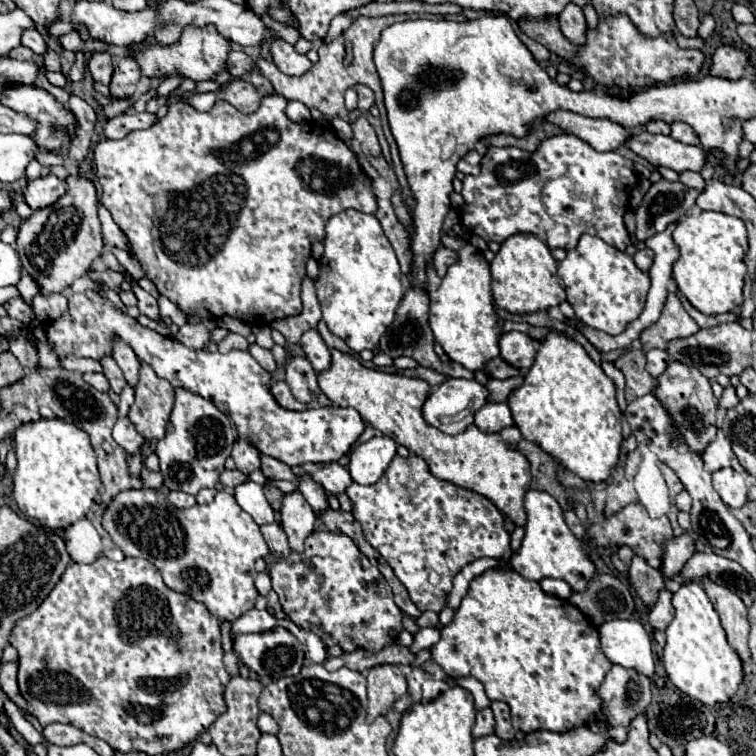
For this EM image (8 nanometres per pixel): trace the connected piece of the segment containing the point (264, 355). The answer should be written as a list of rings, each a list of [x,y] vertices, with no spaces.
[[[252,344],[252,346],[250,346],[250,354],[252,354],[252,356],[258,360],[258,364],[260,364],[264,370],[268,370],[270,374],[276,370],[276,362],[274,362],[270,350],[264,350],[264,348],[260,348],[258,344]]]

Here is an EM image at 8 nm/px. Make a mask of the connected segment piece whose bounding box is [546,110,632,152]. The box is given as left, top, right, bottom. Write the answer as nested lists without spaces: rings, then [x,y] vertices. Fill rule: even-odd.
[[[556,110],[556,112],[548,114],[546,120],[562,126],[568,134],[582,138],[584,142],[594,146],[598,152],[616,150],[628,138],[632,138],[632,130],[628,130],[626,126],[620,126],[618,122],[612,122],[608,118],[588,118],[588,116],[580,116],[574,112]]]

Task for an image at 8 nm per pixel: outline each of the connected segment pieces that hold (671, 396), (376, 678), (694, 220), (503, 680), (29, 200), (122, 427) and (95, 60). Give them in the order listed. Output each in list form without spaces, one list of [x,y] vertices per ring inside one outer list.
[[[674,360],[664,370],[664,374],[658,376],[658,388],[654,390],[654,394],[680,424],[680,432],[686,438],[686,442],[690,444],[690,448],[696,450],[698,454],[702,454],[702,450],[714,440],[716,430],[718,430],[716,416],[714,416],[718,404],[712,394],[710,380],[704,378],[704,374],[700,374],[700,370],[696,370],[694,366],[684,366],[682,362]]]
[[[382,664],[370,668],[368,674],[368,716],[384,716],[388,708],[398,700],[400,696],[406,694],[406,678],[400,672],[398,666],[392,664]]]
[[[696,212],[678,220],[672,234],[680,258],[672,272],[678,290],[702,314],[726,314],[742,304],[742,286],[746,276],[744,252],[748,250],[746,226],[736,216],[722,212]]]
[[[490,568],[470,582],[454,622],[442,628],[442,638],[432,648],[432,660],[452,678],[472,676],[480,680],[490,700],[504,700],[510,706],[512,720],[522,732],[566,732],[582,724],[594,724],[594,730],[606,728],[602,700],[596,690],[612,662],[600,648],[598,630],[572,602],[546,594],[538,582],[526,580],[514,570]]]
[[[46,174],[44,178],[36,178],[28,182],[24,190],[24,200],[32,210],[40,210],[52,206],[56,198],[66,194],[66,182],[58,180],[54,174]]]
[[[120,418],[120,420],[114,424],[112,436],[114,436],[116,444],[118,444],[120,448],[124,448],[124,452],[126,452],[130,458],[132,458],[134,454],[138,454],[138,452],[144,448],[144,444],[146,444],[146,440],[136,432],[134,424],[132,424],[128,418]]]
[[[90,52],[86,62],[92,78],[96,82],[108,84],[112,78],[112,56],[108,52]]]

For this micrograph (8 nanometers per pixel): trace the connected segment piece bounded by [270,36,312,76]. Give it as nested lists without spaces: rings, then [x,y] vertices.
[[[280,36],[272,42],[270,52],[274,56],[274,64],[288,76],[300,76],[312,68],[312,62],[304,54],[298,54],[294,46],[286,44]]]

